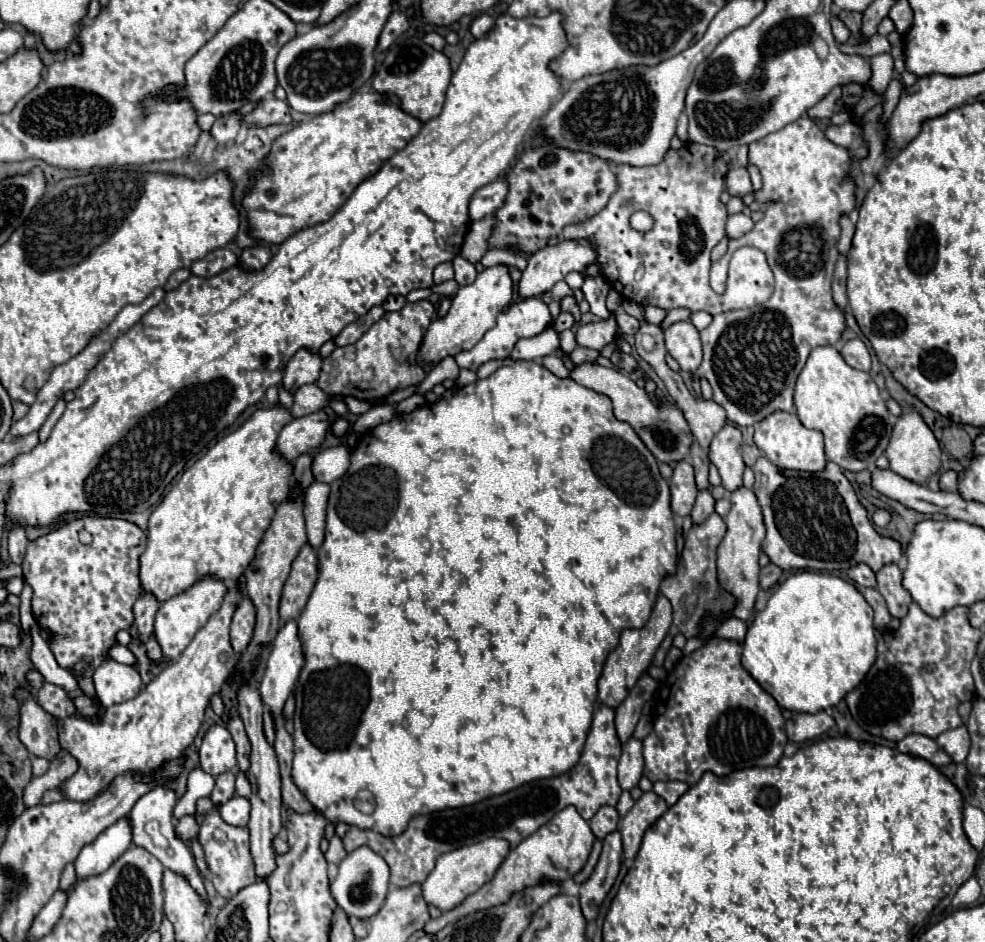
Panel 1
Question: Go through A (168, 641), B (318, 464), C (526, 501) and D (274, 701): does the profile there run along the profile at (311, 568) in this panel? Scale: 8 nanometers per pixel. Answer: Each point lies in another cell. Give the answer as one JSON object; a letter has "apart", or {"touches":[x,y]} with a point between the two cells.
{"A":"apart","B":"apart","C":{"touches":[314,586]},"D":{"touches":[289,620]}}

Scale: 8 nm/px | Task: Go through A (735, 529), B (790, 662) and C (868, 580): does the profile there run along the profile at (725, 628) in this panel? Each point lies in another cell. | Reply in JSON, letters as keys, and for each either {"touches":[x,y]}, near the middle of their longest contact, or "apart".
{"A":{"touches":[739,618]},"B":{"touches":[746,632]},"C":"apart"}

